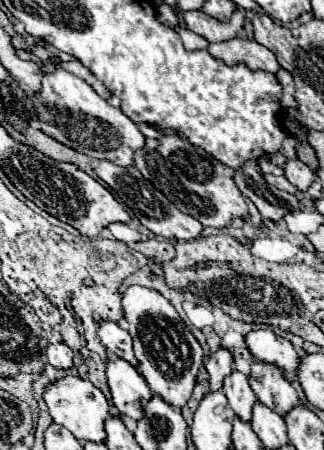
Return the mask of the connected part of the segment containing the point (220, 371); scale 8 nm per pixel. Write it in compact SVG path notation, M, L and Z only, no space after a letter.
M216 350L208 362L206 362L206 370L210 374L208 382L210 382L210 390L216 392L222 388L222 380L232 372L232 354L228 350Z

